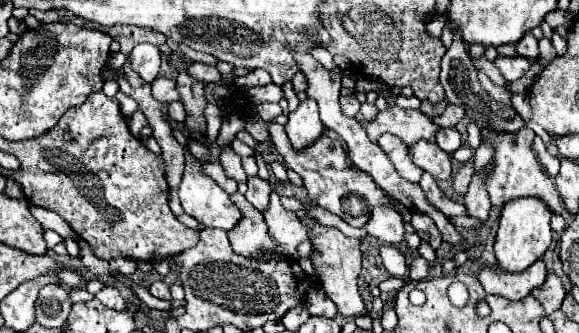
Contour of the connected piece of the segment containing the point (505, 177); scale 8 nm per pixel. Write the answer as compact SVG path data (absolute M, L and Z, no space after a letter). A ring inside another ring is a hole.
M523 127L523 129L515 131L515 133L491 133L489 129L483 129L481 135L495 145L495 155L493 155L495 169L493 169L493 175L487 181L487 191L489 191L491 203L501 205L501 203L507 203L511 199L533 195L533 197L543 199L553 213L557 213L557 215L563 213L563 201L559 197L559 191L555 189L553 179L541 167L535 151L531 147L533 137L535 137L535 133L531 129Z

